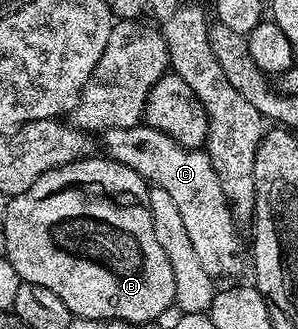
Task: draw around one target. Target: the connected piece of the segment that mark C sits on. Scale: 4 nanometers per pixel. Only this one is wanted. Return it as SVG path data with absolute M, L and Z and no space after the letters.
M146 126L131 128L111 128L100 131L101 146L104 157L131 168L149 186L164 188L179 208L187 237L191 240L191 248L195 248L195 257L203 264L203 272L207 272L214 280L221 280L228 274L237 274L246 269L247 258L241 255L241 234L239 223L234 218L223 190L219 188L219 176L215 176L215 168L211 168L211 160L204 149L189 150L181 146L171 136Z

